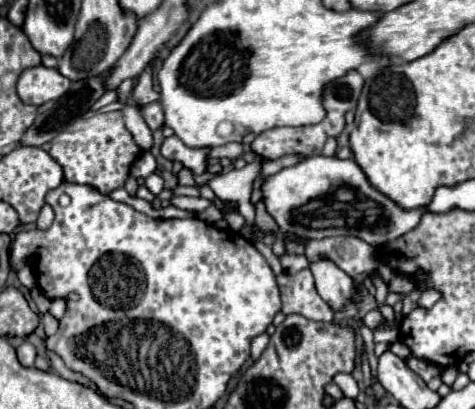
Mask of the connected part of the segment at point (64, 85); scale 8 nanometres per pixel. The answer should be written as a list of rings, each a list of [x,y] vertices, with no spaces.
[[[33,66],[25,68],[17,82],[17,94],[25,104],[43,104],[61,98],[71,86],[71,80],[61,76],[57,68]]]

